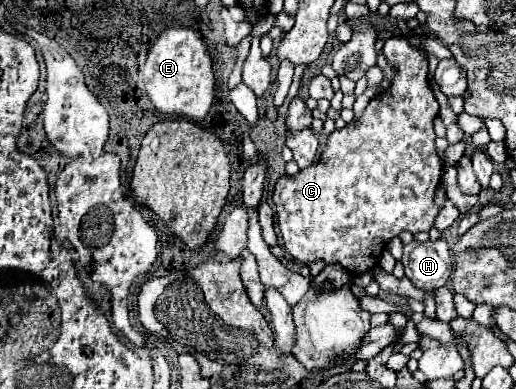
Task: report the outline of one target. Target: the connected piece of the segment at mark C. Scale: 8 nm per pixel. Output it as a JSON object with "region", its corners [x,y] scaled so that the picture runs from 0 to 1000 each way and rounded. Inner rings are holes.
{"region":[[[781,93],[746,103],[742,139],[769,175],[754,231],[734,237],[727,257],[711,267],[688,324],[669,324],[638,344],[614,422],[603,422],[572,452],[541,458],[529,483],[548,638],[587,679],[626,668],[630,679],[661,679],[680,704],[703,704],[734,679],[746,627],[777,591],[793,591],[797,602],[831,596],[851,550],[851,530],[839,519],[859,447],[859,416],[847,396],[839,339],[839,303],[851,293],[851,267],[828,206],[828,149],[797,123]]]}

